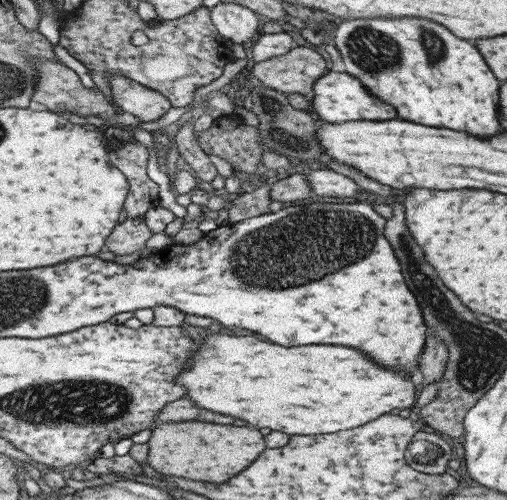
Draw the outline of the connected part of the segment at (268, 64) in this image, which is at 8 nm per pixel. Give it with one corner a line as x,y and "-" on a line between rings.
306,46
291,48
284,56
256,60
249,71
261,86
286,95
298,93
308,102
312,83
328,72
320,54

